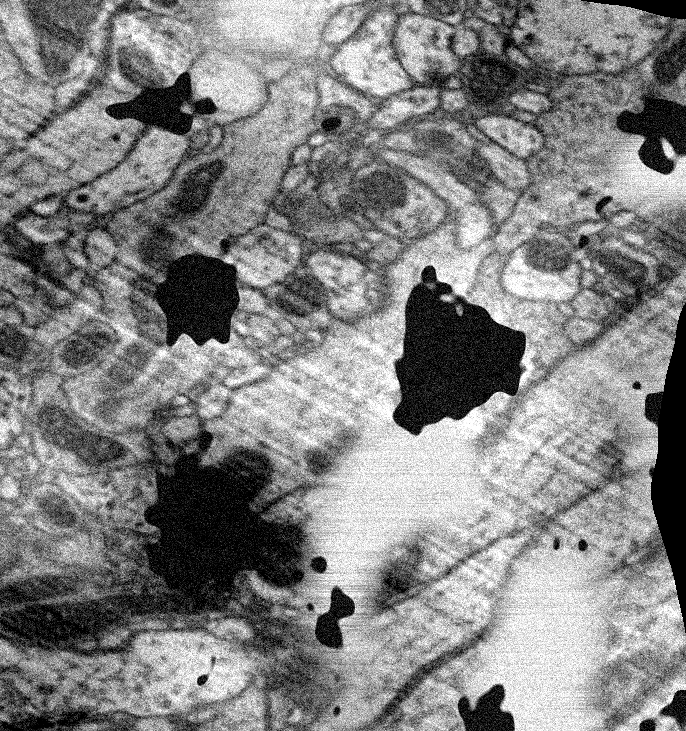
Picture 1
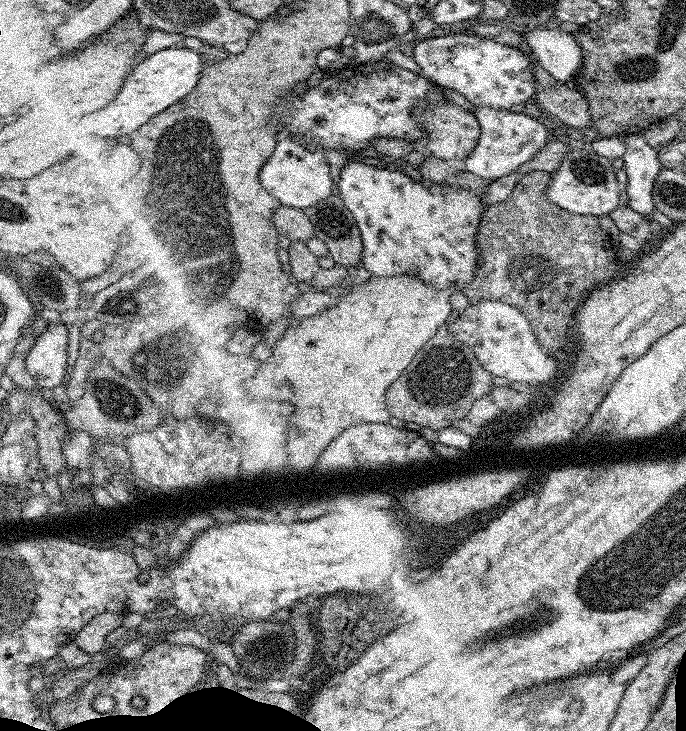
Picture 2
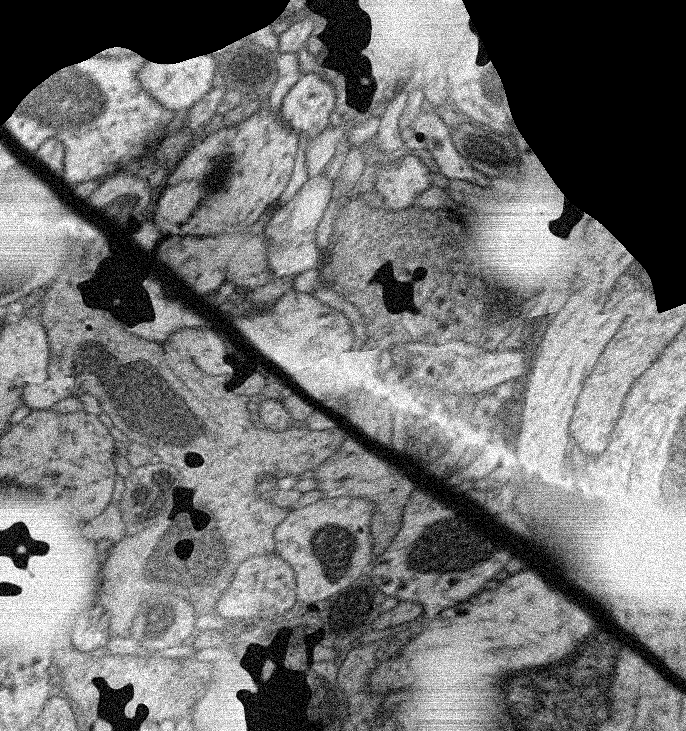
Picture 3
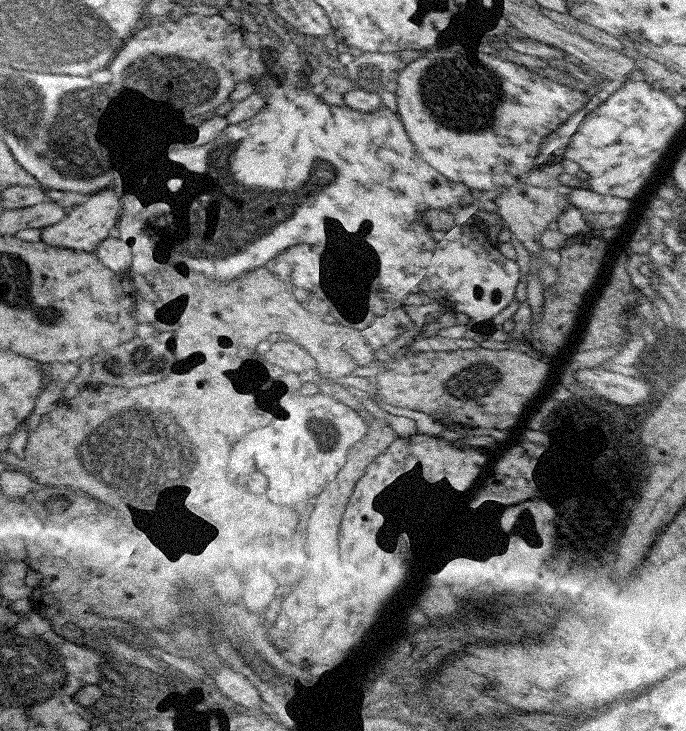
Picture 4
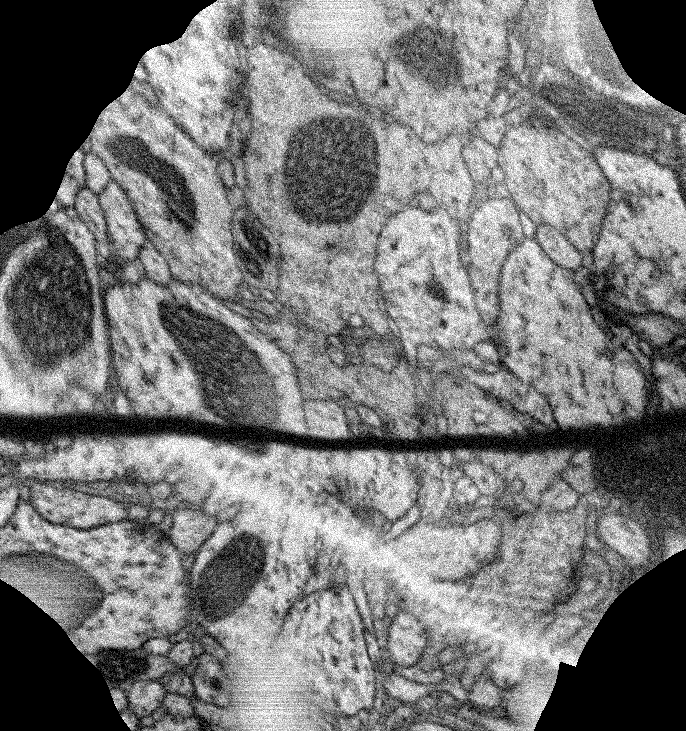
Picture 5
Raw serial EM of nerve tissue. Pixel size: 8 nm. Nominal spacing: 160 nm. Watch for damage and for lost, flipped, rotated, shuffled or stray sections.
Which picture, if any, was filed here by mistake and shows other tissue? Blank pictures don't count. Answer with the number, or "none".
none

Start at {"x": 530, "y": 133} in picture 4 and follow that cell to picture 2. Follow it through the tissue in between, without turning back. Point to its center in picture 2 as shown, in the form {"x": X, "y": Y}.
{"x": 487, "y": 73}

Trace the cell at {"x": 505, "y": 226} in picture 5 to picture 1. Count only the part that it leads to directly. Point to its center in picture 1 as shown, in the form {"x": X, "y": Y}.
{"x": 312, "y": 422}

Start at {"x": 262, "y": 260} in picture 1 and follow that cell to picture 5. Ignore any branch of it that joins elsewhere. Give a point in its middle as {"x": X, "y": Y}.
{"x": 328, "y": 427}

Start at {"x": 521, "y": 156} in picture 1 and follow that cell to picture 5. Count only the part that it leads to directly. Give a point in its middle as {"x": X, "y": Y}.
{"x": 324, "y": 651}

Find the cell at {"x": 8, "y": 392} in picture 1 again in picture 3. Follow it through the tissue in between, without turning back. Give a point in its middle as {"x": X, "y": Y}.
{"x": 91, "y": 626}

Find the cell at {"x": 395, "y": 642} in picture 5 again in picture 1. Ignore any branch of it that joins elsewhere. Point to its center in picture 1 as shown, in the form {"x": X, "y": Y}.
{"x": 546, "y": 269}

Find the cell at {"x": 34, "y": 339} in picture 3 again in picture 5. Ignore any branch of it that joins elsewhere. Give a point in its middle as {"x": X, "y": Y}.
{"x": 126, "y": 233}

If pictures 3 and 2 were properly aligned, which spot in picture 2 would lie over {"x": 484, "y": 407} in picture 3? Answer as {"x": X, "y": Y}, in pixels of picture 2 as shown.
{"x": 525, "y": 405}

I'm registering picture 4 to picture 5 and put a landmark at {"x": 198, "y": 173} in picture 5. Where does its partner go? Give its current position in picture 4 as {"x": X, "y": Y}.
{"x": 67, "y": 347}

